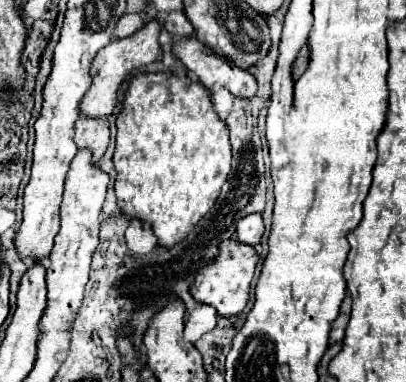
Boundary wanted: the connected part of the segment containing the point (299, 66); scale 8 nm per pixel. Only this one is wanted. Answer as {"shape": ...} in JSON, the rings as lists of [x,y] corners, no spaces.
{"shape":[[[306,44],[306,46],[302,46],[302,50],[294,62],[294,80],[298,80],[298,76],[302,76],[302,72],[306,72],[308,64],[310,64],[310,46]]]}

